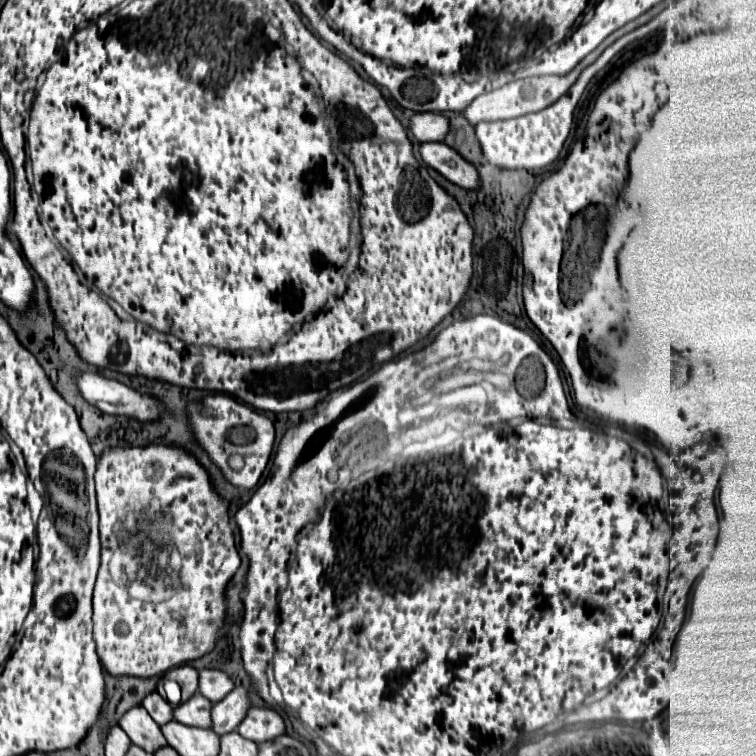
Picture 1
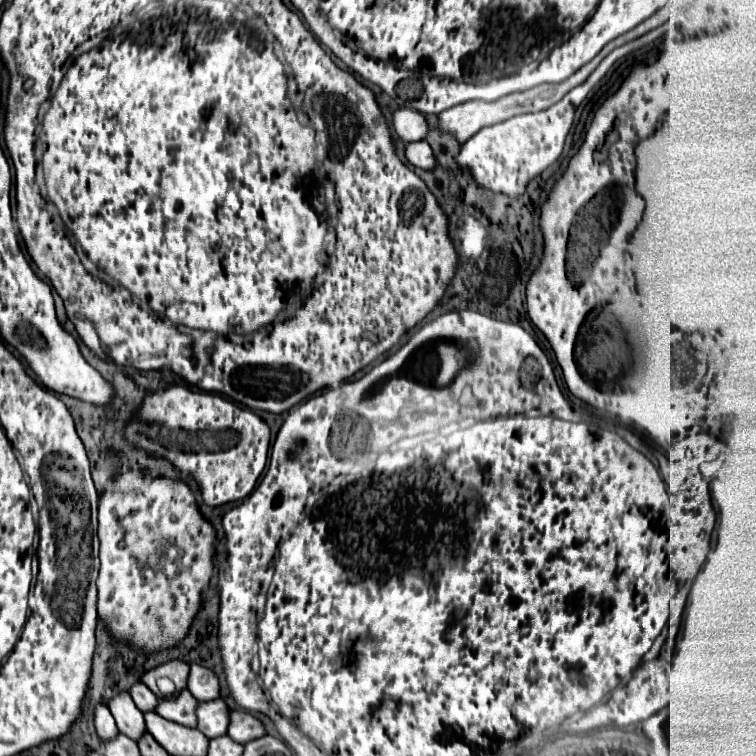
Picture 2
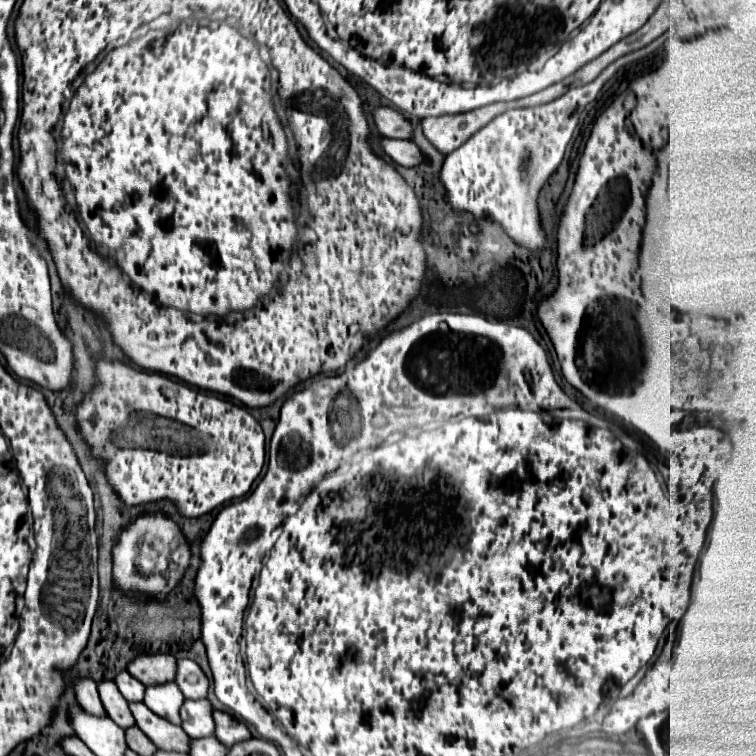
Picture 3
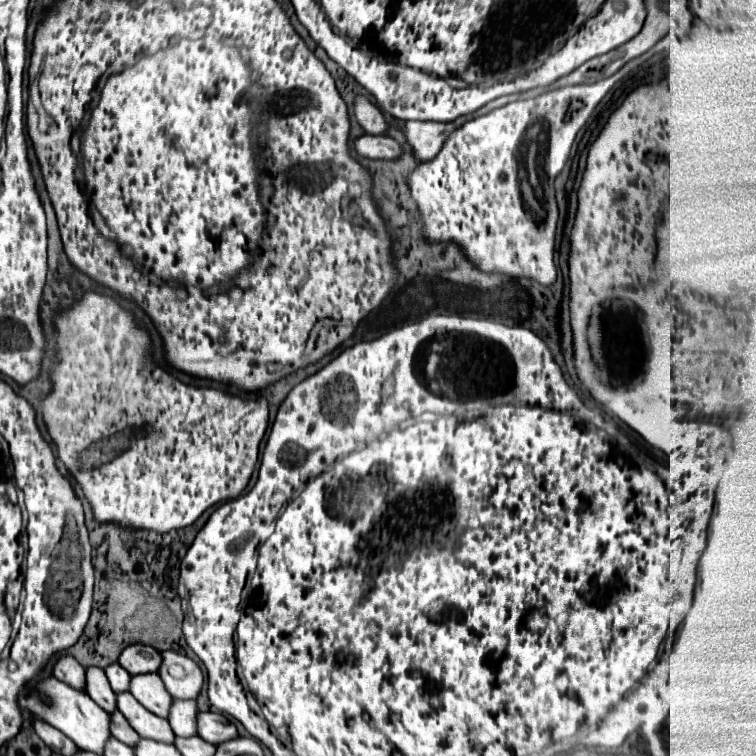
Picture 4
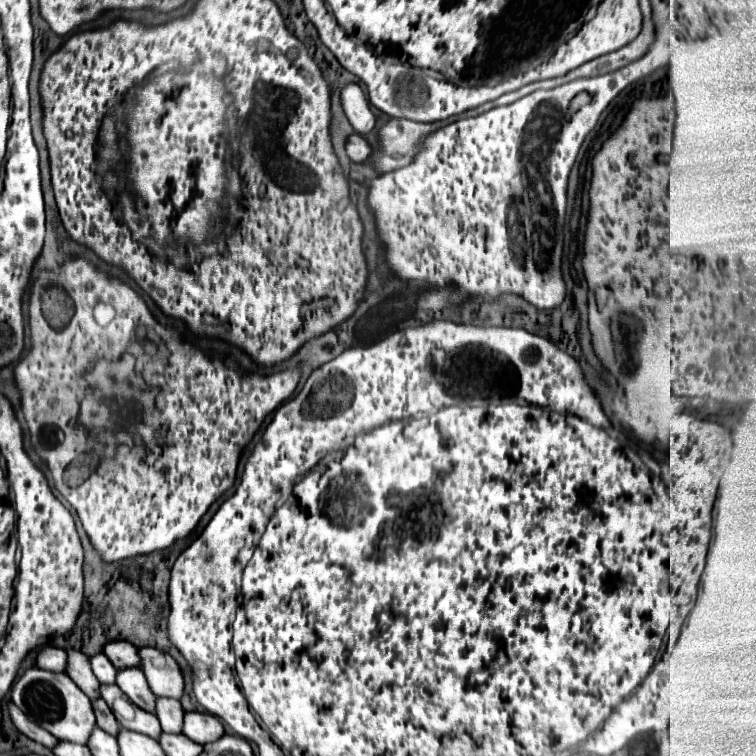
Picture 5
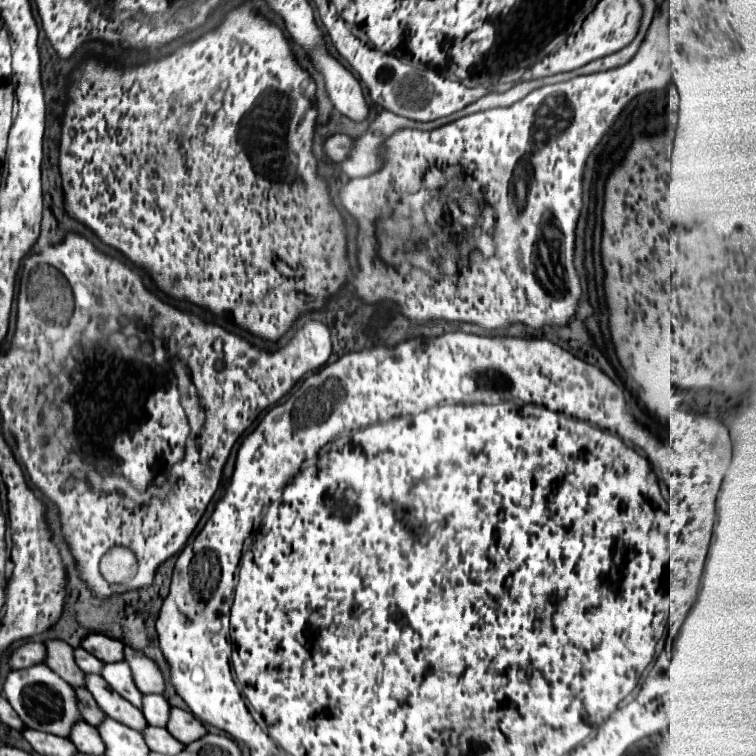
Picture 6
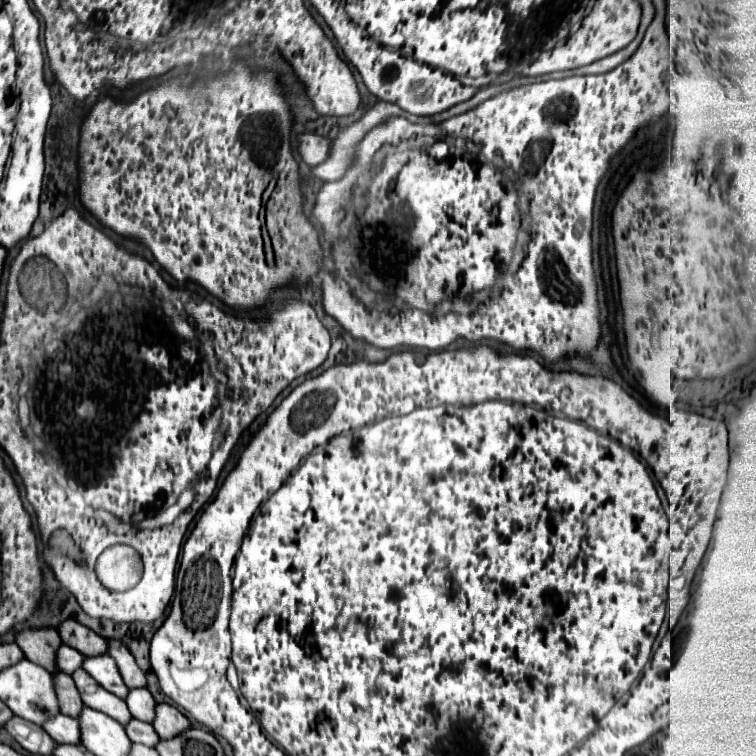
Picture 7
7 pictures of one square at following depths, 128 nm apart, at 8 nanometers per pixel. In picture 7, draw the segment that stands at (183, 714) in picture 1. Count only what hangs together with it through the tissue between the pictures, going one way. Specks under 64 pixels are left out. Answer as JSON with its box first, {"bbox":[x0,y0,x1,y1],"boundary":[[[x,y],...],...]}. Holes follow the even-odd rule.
{"bbox":[82,656,128,698],"boundary":[[[86,656],[82,662],[82,670],[86,670],[90,676],[96,678],[96,682],[106,688],[108,692],[116,694],[118,698],[126,698],[128,688],[120,678],[120,672],[114,664],[114,660],[106,656]]]}

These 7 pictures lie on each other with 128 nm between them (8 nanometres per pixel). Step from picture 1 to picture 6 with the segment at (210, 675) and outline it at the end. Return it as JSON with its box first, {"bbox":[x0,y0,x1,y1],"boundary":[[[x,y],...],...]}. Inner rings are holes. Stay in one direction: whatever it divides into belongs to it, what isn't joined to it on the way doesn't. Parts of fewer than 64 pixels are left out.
{"bbox":[124,646,164,694],"boundary":[[[126,646],[124,662],[128,662],[134,684],[142,694],[162,694],[164,692],[164,680],[162,680],[158,666],[150,658],[146,658],[142,652]]]}

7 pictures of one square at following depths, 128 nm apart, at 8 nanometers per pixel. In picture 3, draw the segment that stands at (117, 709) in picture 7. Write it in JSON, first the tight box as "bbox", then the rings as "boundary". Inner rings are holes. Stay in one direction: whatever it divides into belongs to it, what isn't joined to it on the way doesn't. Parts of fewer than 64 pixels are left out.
{"bbox":[130,702,190,752],"boundary":[[[130,702],[130,712],[136,718],[136,726],[140,726],[140,730],[154,742],[156,748],[188,752],[190,738],[180,726],[156,716],[142,702]]]}

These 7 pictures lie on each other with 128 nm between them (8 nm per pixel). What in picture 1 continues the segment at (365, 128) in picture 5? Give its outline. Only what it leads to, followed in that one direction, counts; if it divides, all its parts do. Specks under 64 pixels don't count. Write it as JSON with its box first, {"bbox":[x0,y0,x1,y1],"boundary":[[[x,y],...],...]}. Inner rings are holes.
{"bbox":[408,114,448,142],"boundary":[[[414,114],[410,118],[408,130],[418,142],[442,142],[448,132],[448,120],[442,114]]]}

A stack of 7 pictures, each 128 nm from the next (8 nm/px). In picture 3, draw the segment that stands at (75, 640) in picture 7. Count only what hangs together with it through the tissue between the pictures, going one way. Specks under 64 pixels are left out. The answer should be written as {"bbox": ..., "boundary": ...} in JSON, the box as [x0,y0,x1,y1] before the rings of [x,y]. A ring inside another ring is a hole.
{"bbox":[126,654,176,686],"boundary":[[[154,654],[154,656],[136,656],[132,664],[126,668],[136,680],[140,680],[144,686],[152,684],[164,684],[168,680],[174,680],[176,674],[176,658],[170,654]]]}

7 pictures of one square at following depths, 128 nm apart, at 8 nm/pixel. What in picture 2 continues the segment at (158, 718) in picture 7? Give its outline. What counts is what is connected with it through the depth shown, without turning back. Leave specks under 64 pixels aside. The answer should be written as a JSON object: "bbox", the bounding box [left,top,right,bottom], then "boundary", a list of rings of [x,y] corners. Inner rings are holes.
{"bbox":[226,710,264,744],"boundary":[[[234,710],[234,712],[230,712],[230,724],[228,724],[226,734],[238,744],[246,744],[250,740],[264,736],[264,726],[252,714],[242,712],[242,710]]]}

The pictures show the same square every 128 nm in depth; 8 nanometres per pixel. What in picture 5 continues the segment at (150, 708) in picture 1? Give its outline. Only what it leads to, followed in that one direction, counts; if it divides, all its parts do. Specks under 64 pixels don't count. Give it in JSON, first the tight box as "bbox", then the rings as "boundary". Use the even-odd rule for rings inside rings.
{"bbox":[88,654,116,684],"boundary":[[[104,654],[90,656],[88,660],[90,660],[90,666],[92,666],[94,676],[96,676],[102,684],[114,684],[114,678],[116,678],[116,668],[110,664],[110,660],[108,660]]]}

